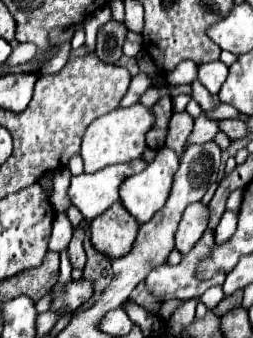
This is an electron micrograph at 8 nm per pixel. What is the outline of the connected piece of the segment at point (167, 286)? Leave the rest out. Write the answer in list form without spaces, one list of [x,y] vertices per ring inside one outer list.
[[[206,231],[202,235],[202,239],[194,245],[194,249],[190,253],[186,253],[178,265],[164,263],[164,265],[152,269],[144,283],[146,283],[148,291],[154,295],[154,299],[158,303],[164,303],[170,299],[196,299],[208,287],[222,285],[224,277],[226,277],[222,271],[214,279],[206,279],[206,281],[198,279],[196,269],[204,259],[210,257],[212,249],[214,249],[214,235],[210,231]]]

